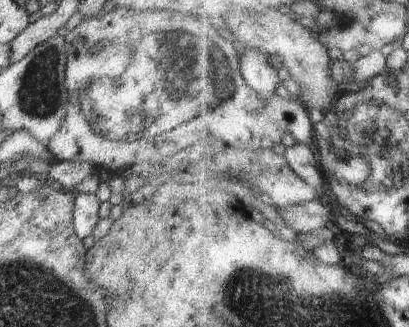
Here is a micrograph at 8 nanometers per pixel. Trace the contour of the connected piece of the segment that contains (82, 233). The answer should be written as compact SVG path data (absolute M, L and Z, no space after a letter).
M78 194L74 201L73 228L79 239L91 236L100 222L100 201L96 194Z

